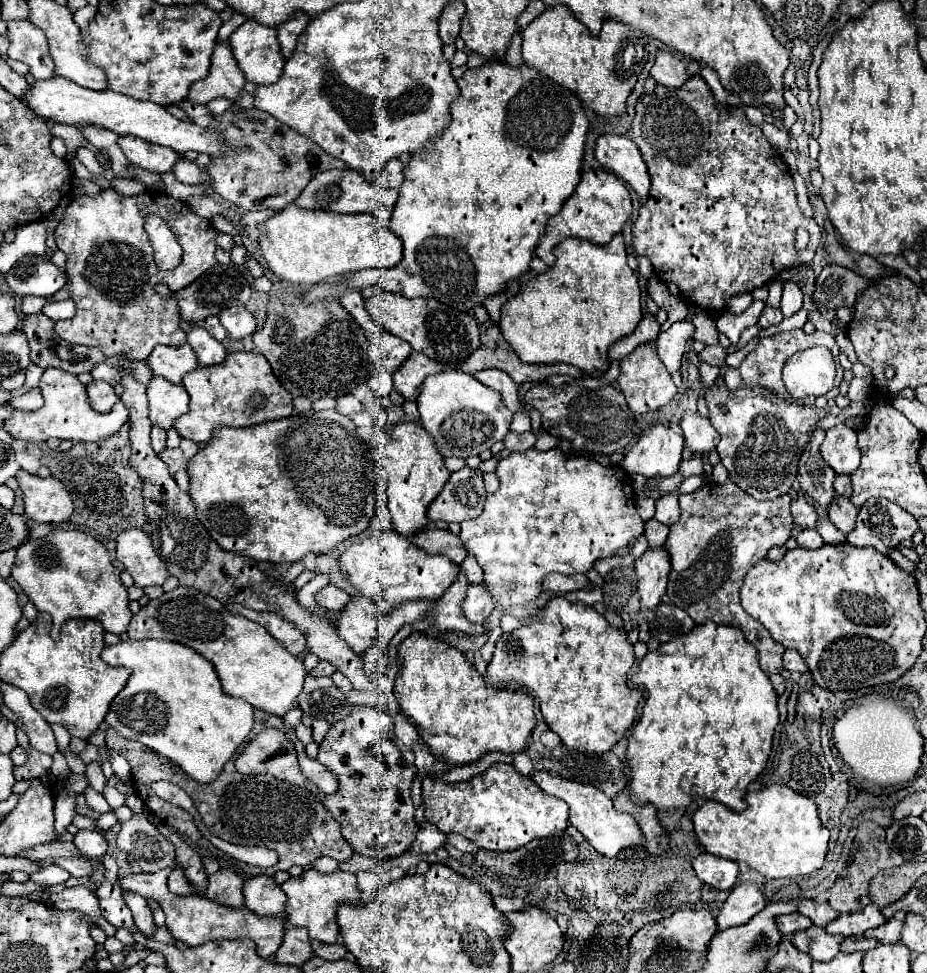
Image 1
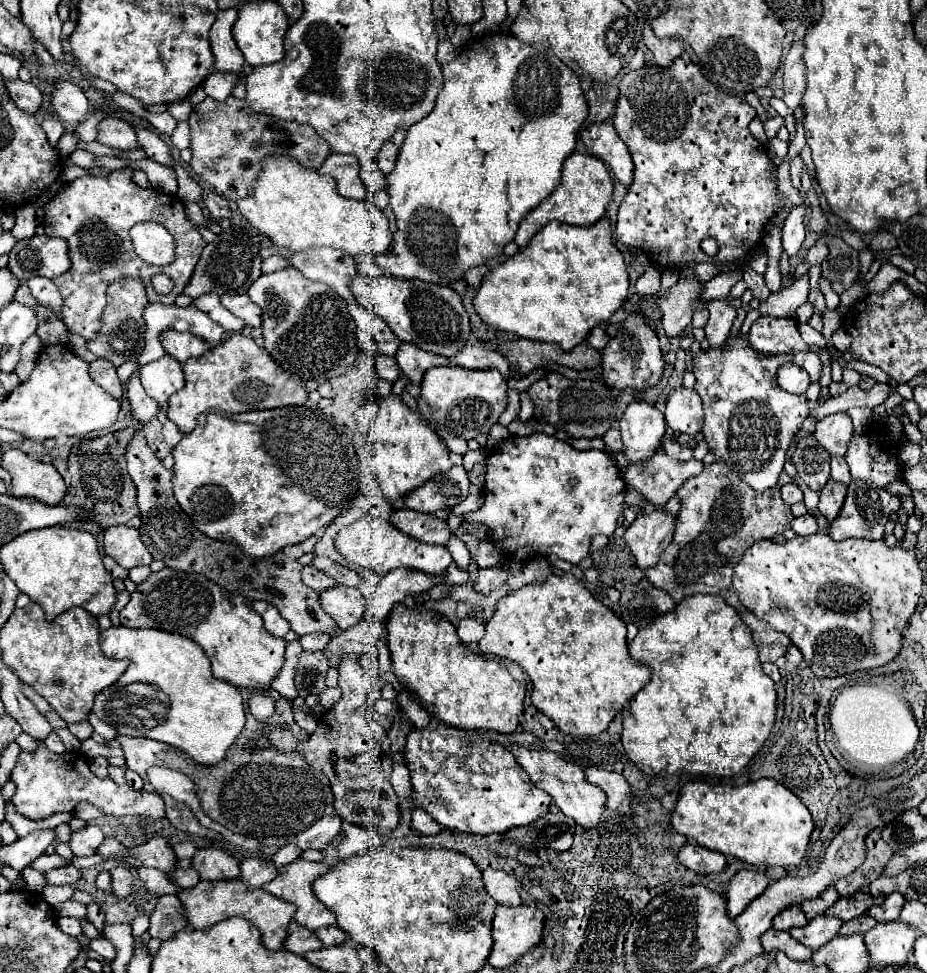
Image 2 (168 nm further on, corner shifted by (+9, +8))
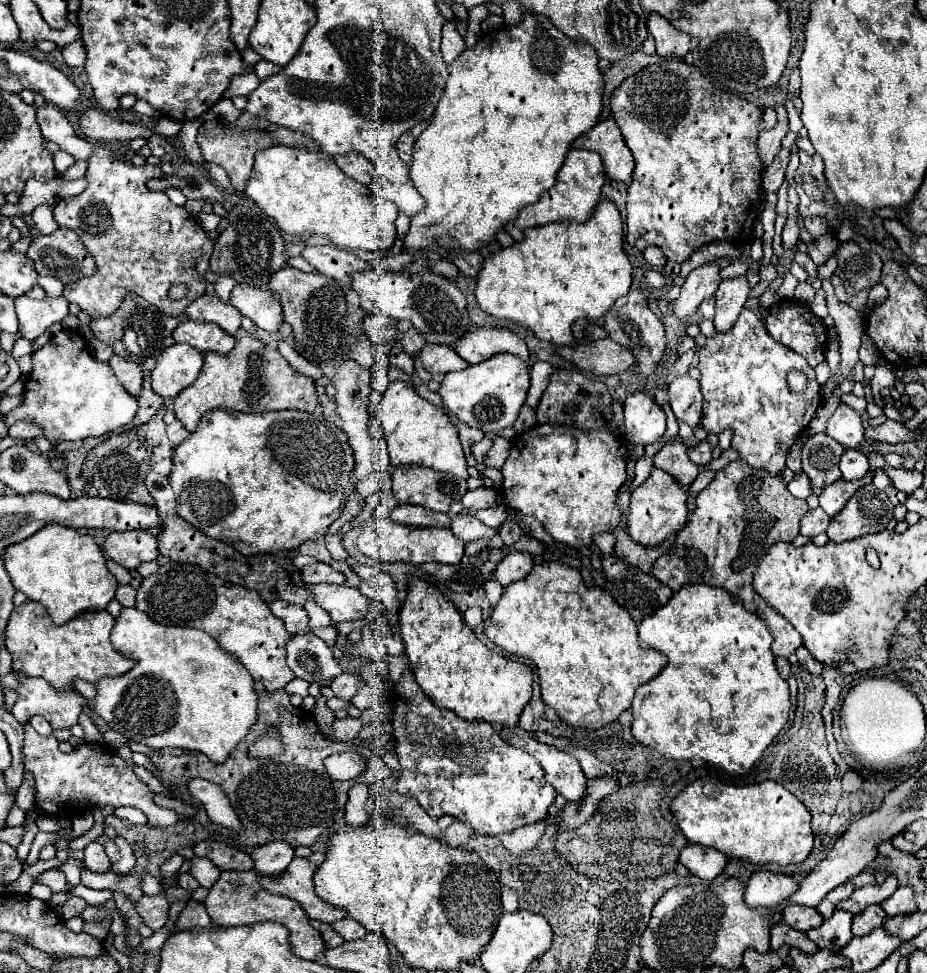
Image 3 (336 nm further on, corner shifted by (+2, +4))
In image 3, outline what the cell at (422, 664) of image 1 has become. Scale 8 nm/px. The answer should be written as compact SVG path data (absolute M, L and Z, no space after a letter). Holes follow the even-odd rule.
M417 577L409 579L407 599L403 601L399 611L399 635L403 639L415 681L433 699L437 707L445 707L465 721L467 719L487 721L491 725L503 725L503 727L515 727L519 723L519 715L531 699L531 685L533 685L531 667L521 661L511 661L501 653L491 653L465 625L463 617L453 607L453 603L447 601L447 597L433 585Z

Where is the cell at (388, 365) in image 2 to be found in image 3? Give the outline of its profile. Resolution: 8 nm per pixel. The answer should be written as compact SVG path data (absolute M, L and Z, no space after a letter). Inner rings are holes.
M393 347L391 353L389 353L389 365L391 365L391 367L397 367L397 369L401 369L401 371L405 371L409 377L415 373L413 357L407 355L407 353L403 353L403 351L399 351L397 347Z

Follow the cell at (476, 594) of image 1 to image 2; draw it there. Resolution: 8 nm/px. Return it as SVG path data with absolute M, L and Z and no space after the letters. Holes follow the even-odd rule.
M488 567L488 569L478 569L478 577L474 581L474 589L480 595L488 595L490 591L498 589L504 581L508 579L506 571L502 571L500 567Z

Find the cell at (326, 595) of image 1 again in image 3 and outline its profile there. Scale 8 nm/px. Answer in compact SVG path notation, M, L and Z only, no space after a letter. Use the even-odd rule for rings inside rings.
M313 563L309 567L305 567L303 571L303 581L307 585L319 585L319 583L345 583L345 575L339 571L333 571L329 565L325 563Z

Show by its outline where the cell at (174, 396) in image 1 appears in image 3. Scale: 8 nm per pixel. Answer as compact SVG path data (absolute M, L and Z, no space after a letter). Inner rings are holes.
M175 343L159 355L157 367L151 371L151 387L161 397L177 397L197 381L201 365L203 355L199 351Z

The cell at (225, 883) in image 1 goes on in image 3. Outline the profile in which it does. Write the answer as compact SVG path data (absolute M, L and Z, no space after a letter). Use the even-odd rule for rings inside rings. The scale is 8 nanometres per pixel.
M201 841L193 847L197 857L207 857L221 871L247 871L251 869L251 857L235 847L219 841Z

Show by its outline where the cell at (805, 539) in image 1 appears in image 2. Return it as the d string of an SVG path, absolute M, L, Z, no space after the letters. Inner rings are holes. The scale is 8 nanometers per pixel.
M806 513L802 517L792 519L792 529L796 535L812 535L818 531L818 525L816 525L816 519L810 513Z

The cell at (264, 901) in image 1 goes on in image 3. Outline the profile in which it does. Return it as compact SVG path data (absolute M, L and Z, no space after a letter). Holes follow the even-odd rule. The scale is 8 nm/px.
M271 841L267 845L257 847L251 853L251 859L253 859L253 869L259 875L277 877L293 861L293 847L287 847L287 843L283 841Z

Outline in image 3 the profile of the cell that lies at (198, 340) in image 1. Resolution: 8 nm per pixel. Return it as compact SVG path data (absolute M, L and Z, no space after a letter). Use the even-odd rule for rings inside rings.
M199 297L197 301L193 301L183 315L189 321L197 321L197 323L215 323L219 325L223 331L227 331L231 337L237 335L239 325L241 325L241 313L233 307L233 305L225 305L215 297Z

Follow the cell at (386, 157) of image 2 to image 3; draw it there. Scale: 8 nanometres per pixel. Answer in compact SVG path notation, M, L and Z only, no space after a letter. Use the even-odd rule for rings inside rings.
M407 131L399 137L397 151L399 151L399 159L409 165L411 163L411 153L413 153L413 135L411 135L411 131Z

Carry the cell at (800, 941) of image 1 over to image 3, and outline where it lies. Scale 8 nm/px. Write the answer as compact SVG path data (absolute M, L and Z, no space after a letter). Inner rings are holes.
M835 909L835 915L831 919L827 919L821 927L807 931L807 937L819 949L839 951L841 947L845 947L853 939L853 935L851 935L851 921L853 921L853 915L849 911Z

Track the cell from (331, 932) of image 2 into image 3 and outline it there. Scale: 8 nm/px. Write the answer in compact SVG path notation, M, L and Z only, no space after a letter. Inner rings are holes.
M349 917L341 919L339 923L333 923L333 931L335 931L337 935L341 935L345 941L363 939L363 937L365 937L365 933L367 933L359 923L355 923L355 921L353 921L353 919L349 919Z

